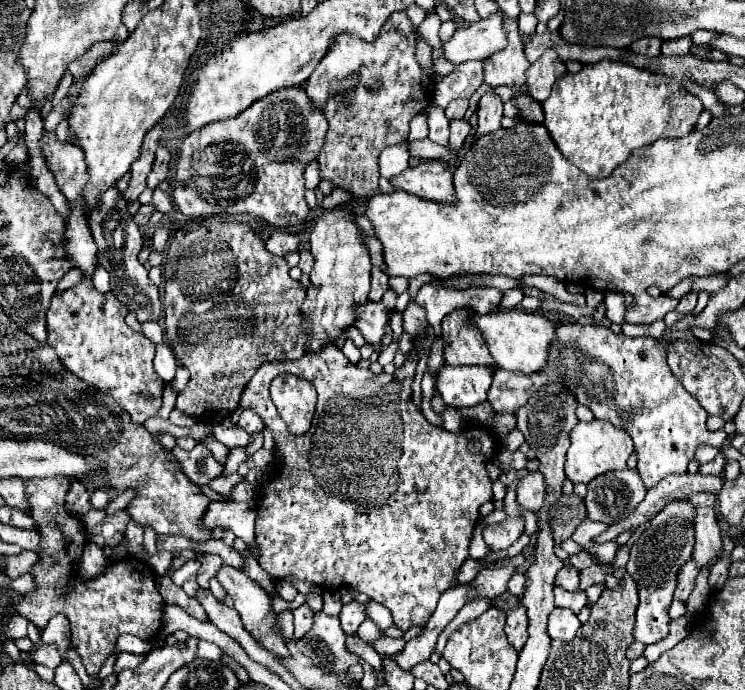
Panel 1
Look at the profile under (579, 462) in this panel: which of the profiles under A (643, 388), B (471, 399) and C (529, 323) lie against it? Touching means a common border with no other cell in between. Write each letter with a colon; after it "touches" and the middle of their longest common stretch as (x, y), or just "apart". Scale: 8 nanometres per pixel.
A: touches (619, 428)
B: apart
C: apart

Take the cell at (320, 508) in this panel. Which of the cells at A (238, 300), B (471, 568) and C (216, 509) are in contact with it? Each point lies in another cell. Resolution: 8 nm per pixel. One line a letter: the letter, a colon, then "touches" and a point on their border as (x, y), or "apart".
A: touches (260, 366)
B: touches (458, 570)
C: touches (254, 531)

